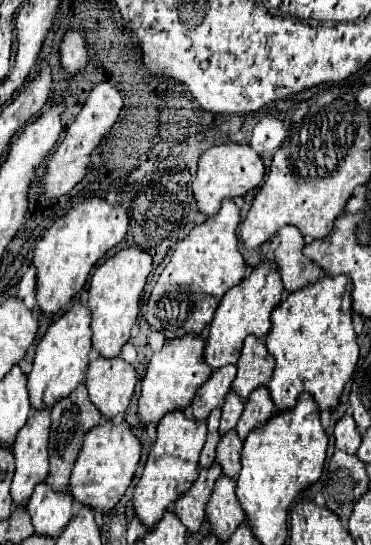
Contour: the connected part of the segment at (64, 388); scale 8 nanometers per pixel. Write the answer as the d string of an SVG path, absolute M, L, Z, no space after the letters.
M73 302L69 310L65 310L45 332L41 342L37 344L33 370L29 374L29 400L35 410L53 406L57 400L69 396L85 376L91 354L91 312L89 306L81 302Z

